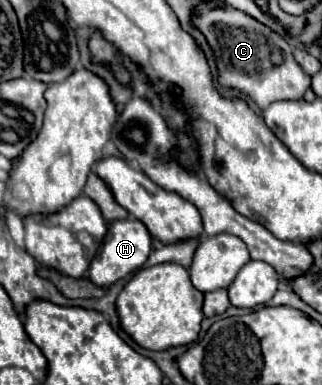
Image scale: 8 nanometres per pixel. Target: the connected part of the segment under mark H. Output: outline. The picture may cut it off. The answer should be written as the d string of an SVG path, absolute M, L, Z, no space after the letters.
M127 218L127 220L117 220L109 226L109 232L105 236L103 246L99 248L95 260L91 262L91 282L95 286L111 286L113 282L125 278L127 274L131 274L133 270L141 268L147 260L147 256L151 254L151 234L145 228L143 222L139 222L137 218Z

